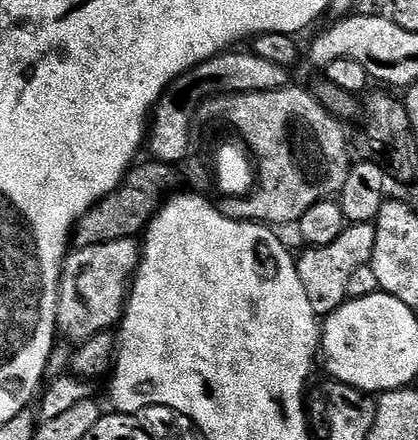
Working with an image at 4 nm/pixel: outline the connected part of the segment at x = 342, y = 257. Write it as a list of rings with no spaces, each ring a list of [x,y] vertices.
[[[373,223],[346,224],[343,235],[339,235],[335,243],[329,243],[327,247],[306,248],[306,253],[296,258],[299,283],[303,283],[303,291],[307,291],[307,299],[311,299],[311,307],[318,318],[328,317],[350,300],[347,295],[347,283],[356,269],[368,265],[369,260],[373,258],[376,231],[377,226]]]

